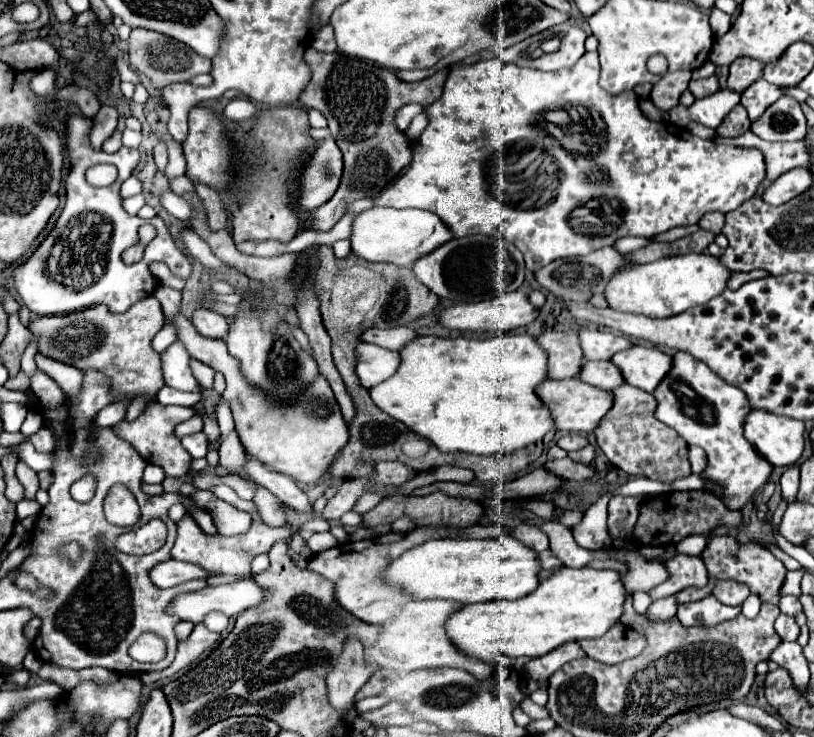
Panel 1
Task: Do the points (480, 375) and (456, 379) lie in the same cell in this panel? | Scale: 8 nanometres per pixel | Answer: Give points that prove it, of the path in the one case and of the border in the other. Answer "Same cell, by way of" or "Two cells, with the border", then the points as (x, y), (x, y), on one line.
Same cell, by way of (467, 380)

